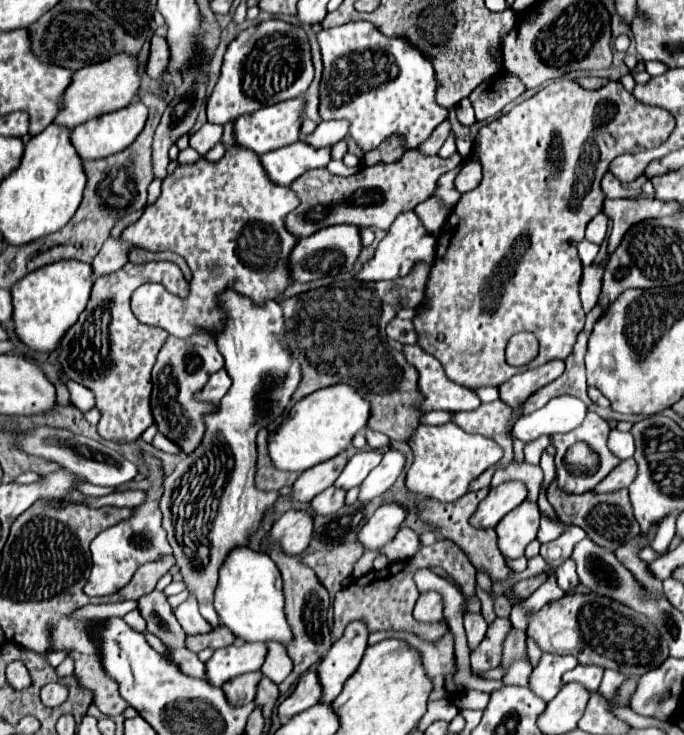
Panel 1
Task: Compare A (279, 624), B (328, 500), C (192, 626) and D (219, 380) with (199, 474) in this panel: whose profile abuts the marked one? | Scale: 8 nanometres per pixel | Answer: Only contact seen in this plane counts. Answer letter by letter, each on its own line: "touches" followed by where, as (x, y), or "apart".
A: touches (218, 577)
B: apart
C: touches (200, 611)
D: touches (230, 385)

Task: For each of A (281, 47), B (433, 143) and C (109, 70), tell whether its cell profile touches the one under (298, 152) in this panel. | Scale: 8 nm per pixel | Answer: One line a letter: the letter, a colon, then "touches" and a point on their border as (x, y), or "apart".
A: apart
B: touches (305, 172)
C: apart

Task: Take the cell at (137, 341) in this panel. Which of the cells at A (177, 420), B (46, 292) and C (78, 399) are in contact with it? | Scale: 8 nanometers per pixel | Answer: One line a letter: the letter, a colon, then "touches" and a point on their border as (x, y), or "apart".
A: touches (151, 381)
B: touches (79, 314)
C: touches (86, 388)

